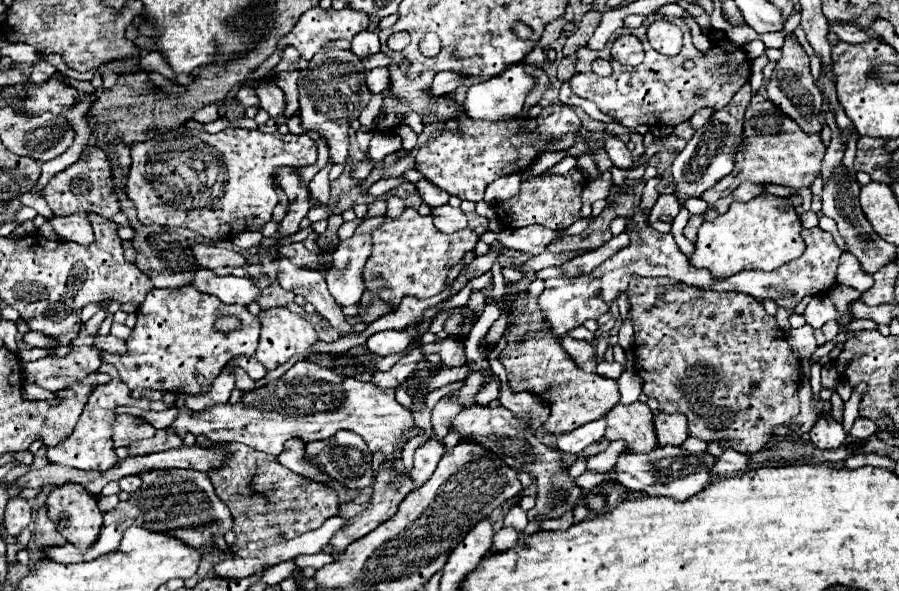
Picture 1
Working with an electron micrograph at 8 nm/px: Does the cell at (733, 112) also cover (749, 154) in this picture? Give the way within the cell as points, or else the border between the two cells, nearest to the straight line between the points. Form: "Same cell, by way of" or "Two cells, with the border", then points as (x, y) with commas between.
Two cells, with the border (701, 197), (703, 192), (712, 188), (720, 179), (728, 176), (733, 171), (735, 156), (740, 150), (740, 145), (744, 138), (745, 112), (753, 94)

